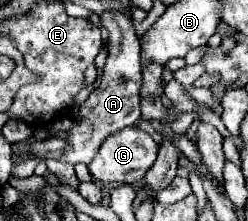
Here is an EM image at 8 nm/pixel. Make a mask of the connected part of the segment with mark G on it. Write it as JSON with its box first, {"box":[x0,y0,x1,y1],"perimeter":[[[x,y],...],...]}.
{"box":[88,125,158,183],"perimeter":[[[134,125],[108,137],[102,143],[100,151],[96,153],[94,161],[88,165],[88,171],[96,181],[102,181],[102,183],[136,183],[152,167],[152,163],[156,161],[156,155],[158,155],[156,141],[146,131]]]}

